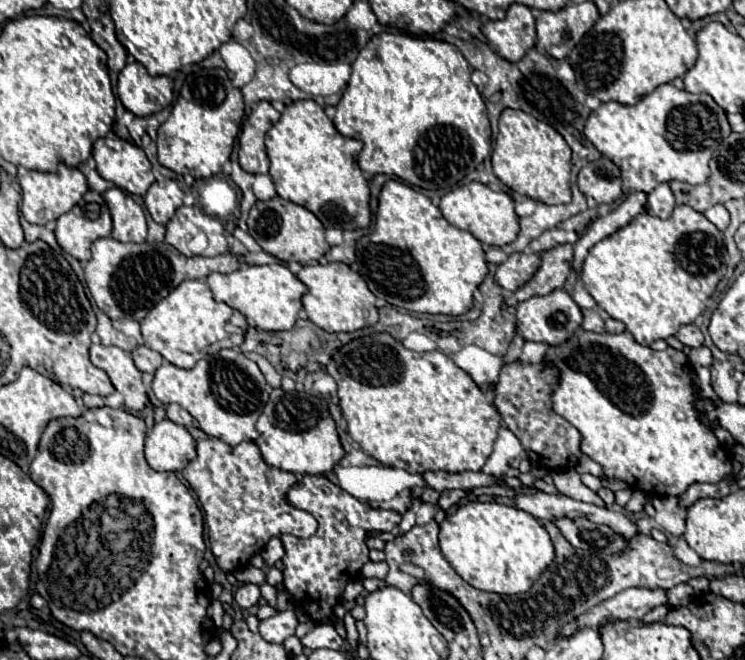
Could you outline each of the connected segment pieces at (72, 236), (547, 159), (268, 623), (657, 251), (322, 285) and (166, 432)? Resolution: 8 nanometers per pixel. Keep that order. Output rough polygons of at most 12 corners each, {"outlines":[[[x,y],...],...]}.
{"outlines":[[[96,191],[64,213],[54,233],[80,263],[96,239],[112,235],[108,205]],[[504,109],[494,175],[546,205],[572,201],[564,137]],[[294,609],[278,611],[260,621],[260,635],[270,643],[284,643],[294,635]],[[688,205],[596,243],[584,289],[640,345],[702,315],[726,273]],[[344,263],[298,273],[302,305],[328,333],[378,321],[376,297]],[[164,419],[146,437],[154,471],[178,473],[196,459],[196,441]]]}

